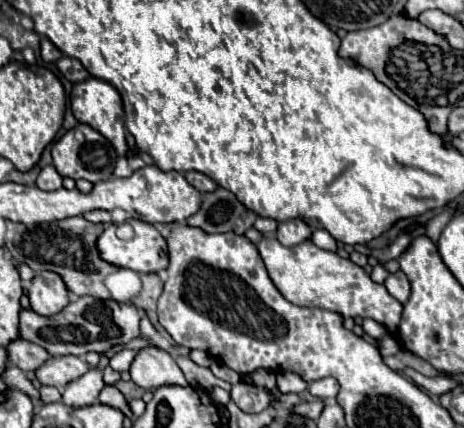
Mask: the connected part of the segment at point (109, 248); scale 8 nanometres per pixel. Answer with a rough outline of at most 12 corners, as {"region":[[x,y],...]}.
{"region":[[110,223],[98,239],[104,261],[158,273],[166,239],[150,223]]}

